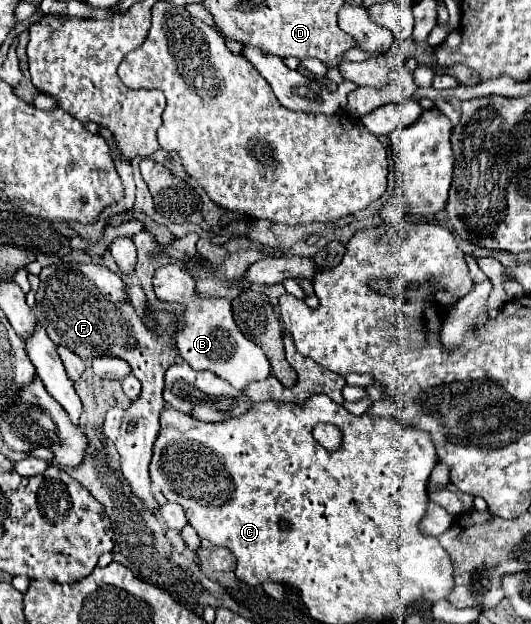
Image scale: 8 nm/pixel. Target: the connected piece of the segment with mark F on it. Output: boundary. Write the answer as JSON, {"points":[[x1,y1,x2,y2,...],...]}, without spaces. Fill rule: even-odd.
{"points":[[62,263,62,265,48,265,40,273,40,287,36,293,36,319,38,323,46,329,48,337,56,345,64,345,72,349,76,355,80,355,84,361,90,361,90,357,96,355,110,355,110,357,120,357,124,359,130,367,132,373,140,379,142,383,142,393,140,397,123,410,113,407,106,413,104,421,104,435,116,445,120,453,120,471,122,477,128,481,132,495,136,495,142,501,142,507,150,513,158,511,158,503,150,491,150,475,148,475,148,463,152,457,152,445,156,441,156,433,160,429,158,415,160,409,164,409,164,399,162,399,162,389,164,389,164,373,166,369,176,363,176,345,172,345,172,329,176,329,176,315,164,313,164,311,150,311,152,317,156,317,156,333,148,333,144,325,140,325,140,319,136,313,132,313,132,307,128,305,126,297,106,297,106,267,104,265,82,265,82,263]]}

